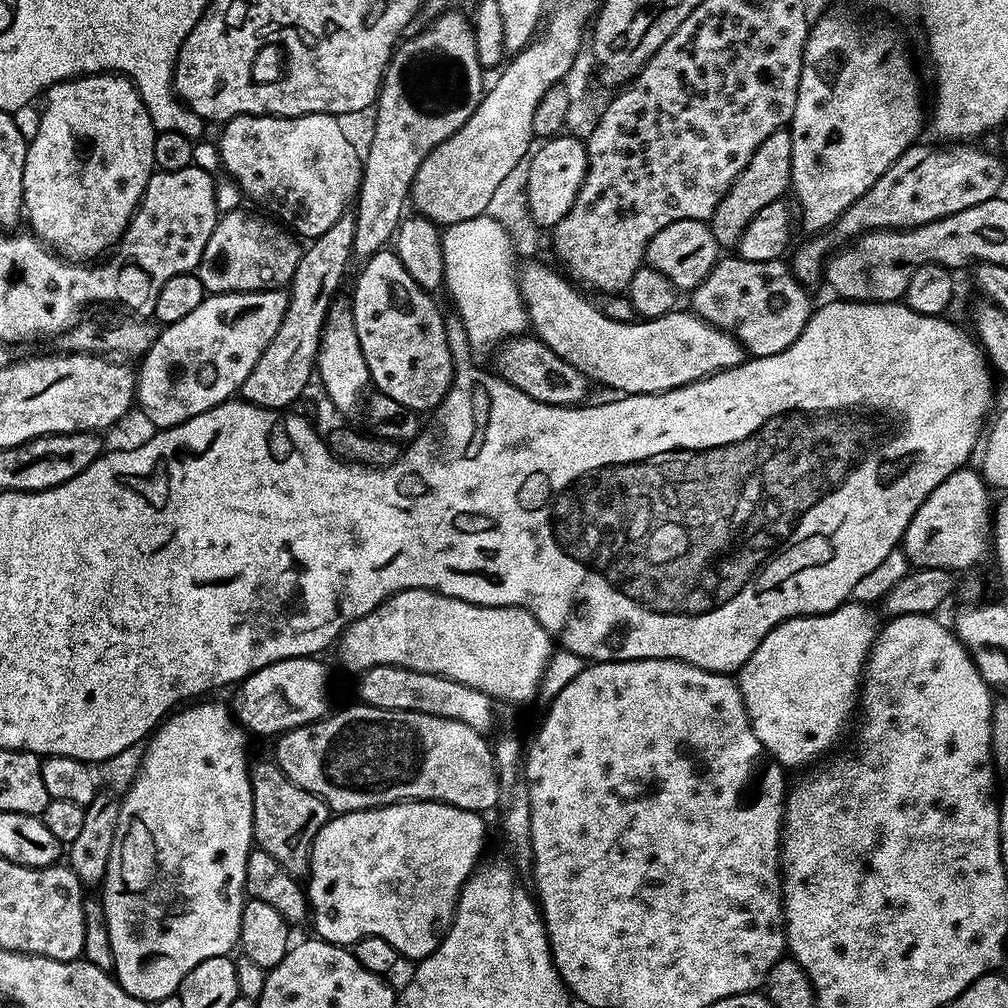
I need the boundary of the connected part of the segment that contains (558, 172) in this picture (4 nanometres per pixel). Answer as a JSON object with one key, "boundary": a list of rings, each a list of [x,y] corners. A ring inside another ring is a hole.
{"boundary":[[[561,134],[544,140],[542,150],[530,165],[526,182],[528,215],[541,229],[551,230],[574,206],[574,198],[588,173],[588,150],[583,139]]]}

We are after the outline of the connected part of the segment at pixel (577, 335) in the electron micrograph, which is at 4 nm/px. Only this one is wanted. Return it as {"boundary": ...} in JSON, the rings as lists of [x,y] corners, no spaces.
{"boundary":[[[536,258],[529,259],[518,268],[520,296],[524,299],[524,309],[528,311],[531,331],[536,339],[550,346],[550,350],[554,350],[558,358],[570,362],[570,366],[578,369],[583,376],[588,377],[589,381],[596,383],[597,380],[598,383],[613,388],[616,391],[613,393],[641,396],[655,392],[669,392],[695,380],[712,376],[716,372],[721,372],[723,368],[733,368],[743,364],[746,359],[743,346],[729,332],[708,324],[691,310],[668,312],[656,320],[640,318],[633,323],[615,321],[599,307],[595,308],[584,297],[587,295],[565,275],[559,271],[556,273],[554,269],[547,268],[538,261]]]}

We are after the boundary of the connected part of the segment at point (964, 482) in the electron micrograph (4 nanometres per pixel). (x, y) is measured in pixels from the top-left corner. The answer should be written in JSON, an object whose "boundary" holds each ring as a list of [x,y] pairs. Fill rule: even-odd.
{"boundary":[[[972,466],[960,468],[950,478],[946,478],[918,506],[914,518],[910,522],[908,529],[904,531],[902,541],[902,552],[912,563],[913,569],[917,568],[947,568],[950,572],[959,573],[960,568],[972,568],[984,556],[984,551],[990,548],[990,529],[992,526],[992,516],[990,515],[990,504],[988,508],[988,493],[990,488],[985,483],[983,476]]]}

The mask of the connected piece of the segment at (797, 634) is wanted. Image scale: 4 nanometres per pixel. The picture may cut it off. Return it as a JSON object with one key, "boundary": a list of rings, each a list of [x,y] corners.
{"boundary":[[[845,602],[821,616],[795,616],[783,620],[762,638],[758,650],[754,650],[744,667],[739,669],[738,683],[750,726],[769,756],[785,770],[804,770],[827,757],[839,742],[848,719],[851,716],[853,719],[857,711],[864,666],[876,641],[878,623],[866,605],[852,603]]]}

